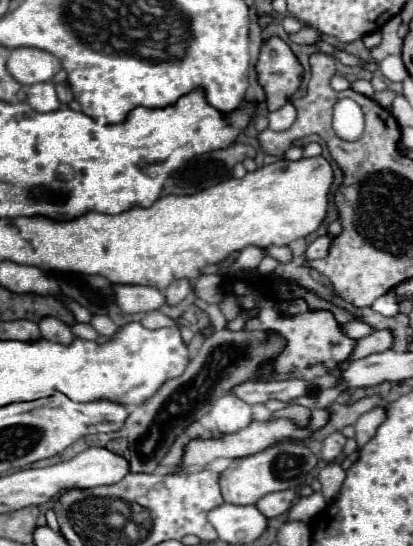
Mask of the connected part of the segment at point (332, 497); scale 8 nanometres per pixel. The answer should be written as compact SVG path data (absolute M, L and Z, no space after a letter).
M331 462L319 472L319 480L323 484L321 492L323 492L325 500L331 504L331 502L335 502L339 498L339 490L341 490L341 486L345 482L345 470L339 464Z

